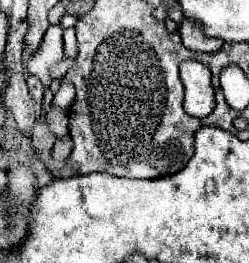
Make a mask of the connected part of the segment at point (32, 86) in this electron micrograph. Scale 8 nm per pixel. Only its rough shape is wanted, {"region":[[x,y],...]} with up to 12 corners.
{"region":[[26,76],[30,96],[42,104],[44,86],[36,76]]}

